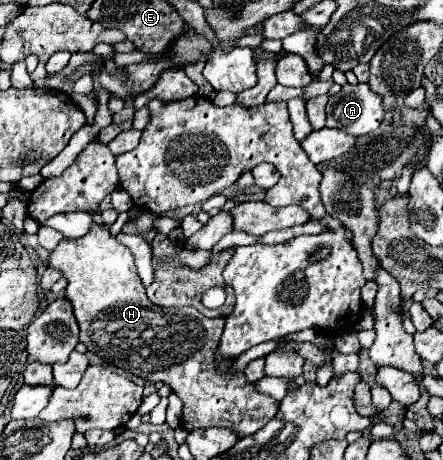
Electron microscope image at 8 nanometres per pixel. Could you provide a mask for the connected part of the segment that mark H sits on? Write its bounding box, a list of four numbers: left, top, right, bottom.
[48,223,280,439]

